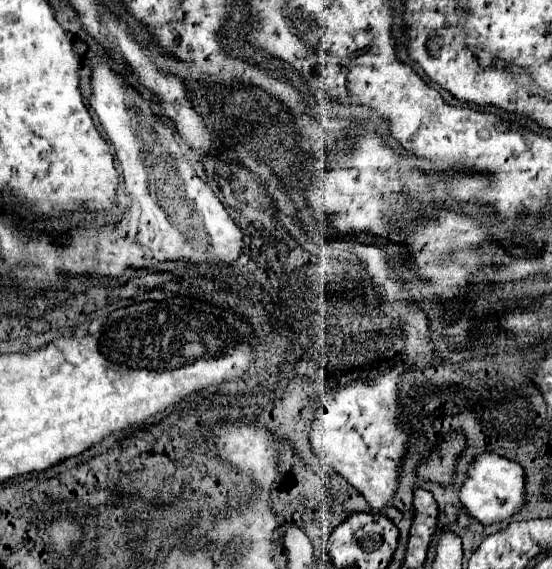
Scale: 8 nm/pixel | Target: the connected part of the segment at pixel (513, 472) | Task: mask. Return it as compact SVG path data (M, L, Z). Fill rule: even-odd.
M482 454L468 468L468 480L460 492L462 506L484 526L510 520L526 506L526 474L524 468L498 454Z

